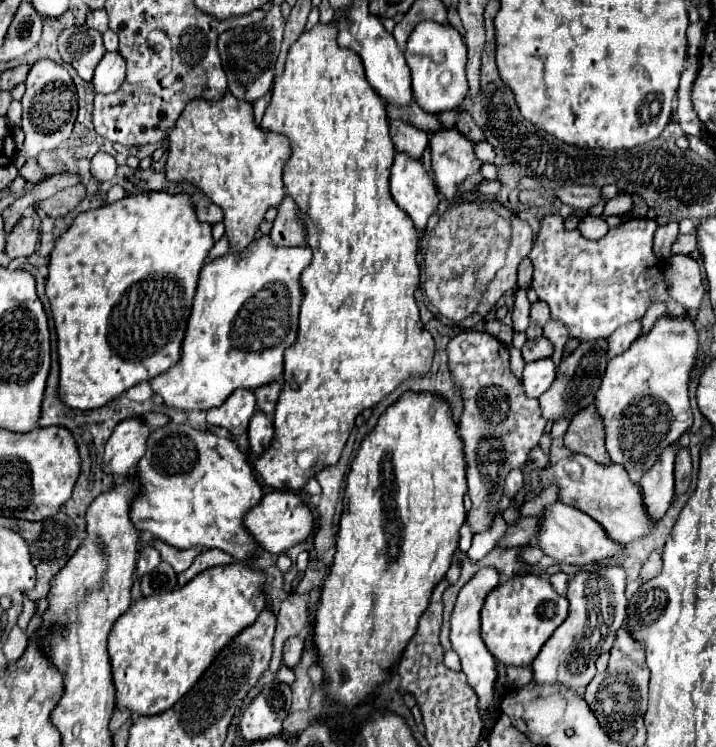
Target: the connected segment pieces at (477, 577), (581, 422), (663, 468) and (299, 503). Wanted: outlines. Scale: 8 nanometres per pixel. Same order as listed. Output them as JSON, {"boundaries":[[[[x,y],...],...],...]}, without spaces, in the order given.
{"boundaries":[[[[482,568],[474,574],[472,580],[468,580],[456,600],[450,624],[452,624],[452,632],[450,632],[450,640],[452,640],[452,648],[454,652],[460,656],[462,662],[462,672],[468,676],[468,684],[474,688],[474,692],[480,698],[480,706],[482,710],[488,708],[488,704],[494,698],[494,682],[496,682],[496,660],[490,654],[490,650],[486,648],[486,644],[480,638],[480,610],[484,606],[484,598],[488,596],[490,590],[494,590],[500,584],[500,574],[496,568]]],[[[594,406],[580,410],[580,414],[570,420],[570,426],[564,434],[564,446],[572,452],[590,456],[598,464],[610,462],[604,448],[604,424]]],[[[676,444],[666,448],[660,460],[654,464],[654,468],[648,470],[640,480],[640,492],[646,504],[646,512],[648,516],[654,518],[654,522],[664,518],[674,498],[674,454],[676,450],[678,450]]],[[[270,492],[248,514],[244,514],[244,528],[256,538],[256,546],[266,552],[282,554],[302,540],[308,540],[314,532],[314,518],[306,502],[294,492]]]]}

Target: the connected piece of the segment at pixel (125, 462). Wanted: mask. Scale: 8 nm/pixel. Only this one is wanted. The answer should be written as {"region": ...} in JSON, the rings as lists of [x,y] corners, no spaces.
{"region":[[[128,418],[120,422],[104,448],[104,472],[128,476],[134,472],[136,462],[146,452],[146,440],[150,436],[150,428],[136,418]]]}

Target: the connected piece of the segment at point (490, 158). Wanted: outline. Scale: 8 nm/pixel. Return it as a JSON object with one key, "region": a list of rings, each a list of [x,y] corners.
{"region":[[[486,140],[476,142],[476,144],[474,144],[474,150],[476,150],[476,158],[482,160],[484,163],[493,163],[496,157],[493,146],[490,146],[490,142],[486,142]]]}

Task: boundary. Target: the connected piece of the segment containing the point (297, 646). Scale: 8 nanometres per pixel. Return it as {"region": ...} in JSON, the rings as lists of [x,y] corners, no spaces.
{"region":[[[288,638],[286,644],[284,644],[284,664],[294,668],[300,658],[302,658],[302,652],[304,652],[304,642],[300,638]]]}

